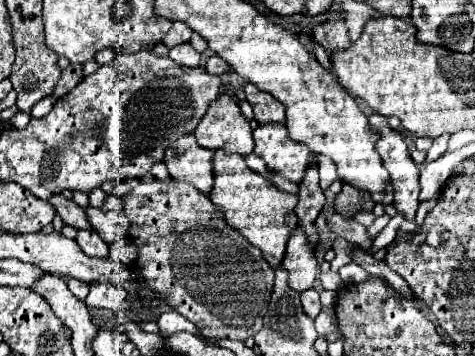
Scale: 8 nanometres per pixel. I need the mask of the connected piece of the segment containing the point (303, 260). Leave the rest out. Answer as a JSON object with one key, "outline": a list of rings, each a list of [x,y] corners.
{"outline":[[[296,227],[288,239],[286,255],[282,261],[282,267],[290,273],[290,287],[298,293],[312,287],[318,273],[318,261],[314,255],[314,249],[308,243],[308,237],[304,229]]]}

